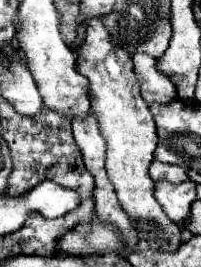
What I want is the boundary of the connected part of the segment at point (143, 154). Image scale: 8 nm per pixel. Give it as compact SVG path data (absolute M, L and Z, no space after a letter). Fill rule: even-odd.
M90 17L84 21L84 25L86 25L86 35L78 47L76 69L80 75L84 75L90 81L90 105L100 123L102 137L108 143L106 151L108 179L116 189L122 209L130 215L132 221L148 219L160 225L158 237L156 239L150 237L148 245L152 249L176 251L182 243L182 231L172 219L166 217L166 213L152 195L154 181L148 175L148 167L154 159L152 153L156 149L156 125L148 109L148 103L140 95L140 85L132 69L130 53L122 51L122 47L118 47L112 41L110 31L106 31L106 25L102 23L100 17Z

